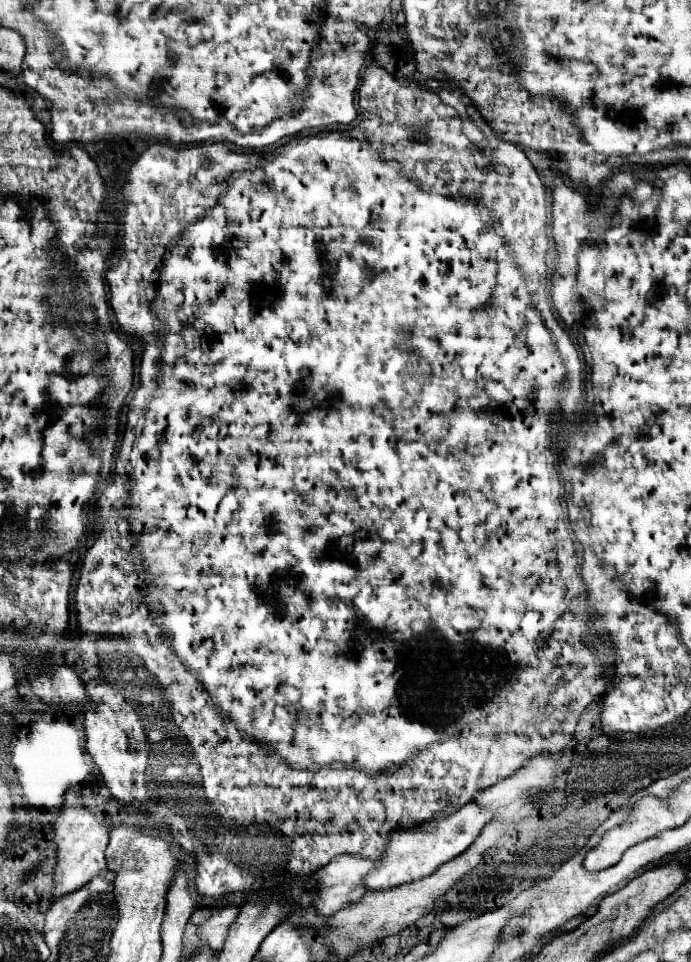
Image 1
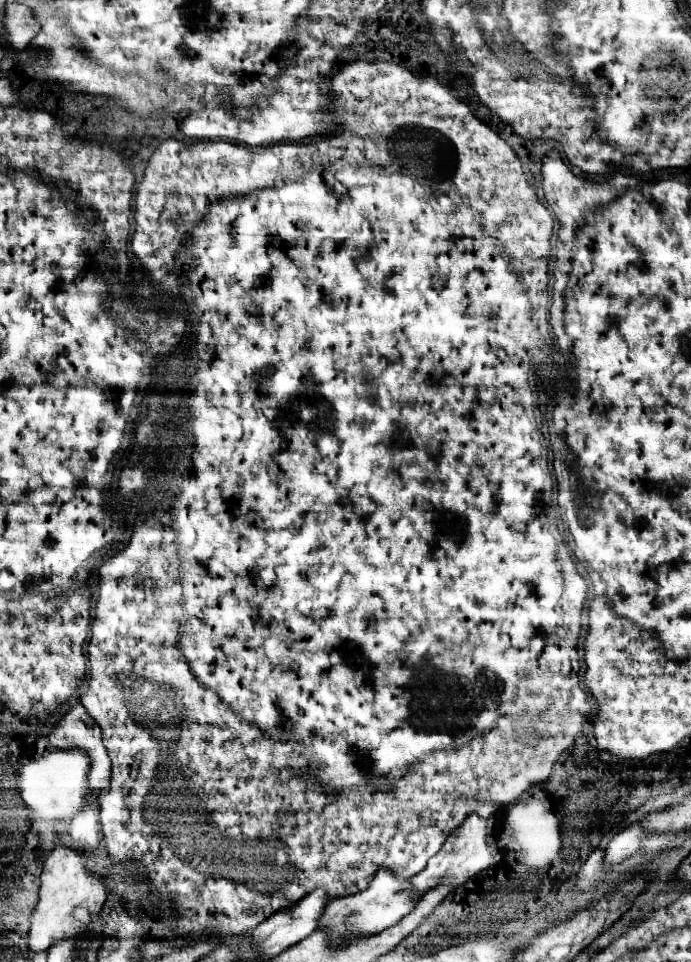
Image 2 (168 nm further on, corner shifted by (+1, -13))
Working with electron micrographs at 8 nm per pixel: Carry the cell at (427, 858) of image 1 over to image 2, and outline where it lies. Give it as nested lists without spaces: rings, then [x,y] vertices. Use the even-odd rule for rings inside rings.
[[[380,868],[366,890],[332,900],[324,910],[320,928],[330,928],[334,938],[338,938],[338,942],[346,936],[376,934],[380,930],[386,930],[388,926],[394,926],[400,918],[404,918],[416,906],[416,902],[418,898],[416,894],[412,894],[410,880],[400,878],[392,868]]]

